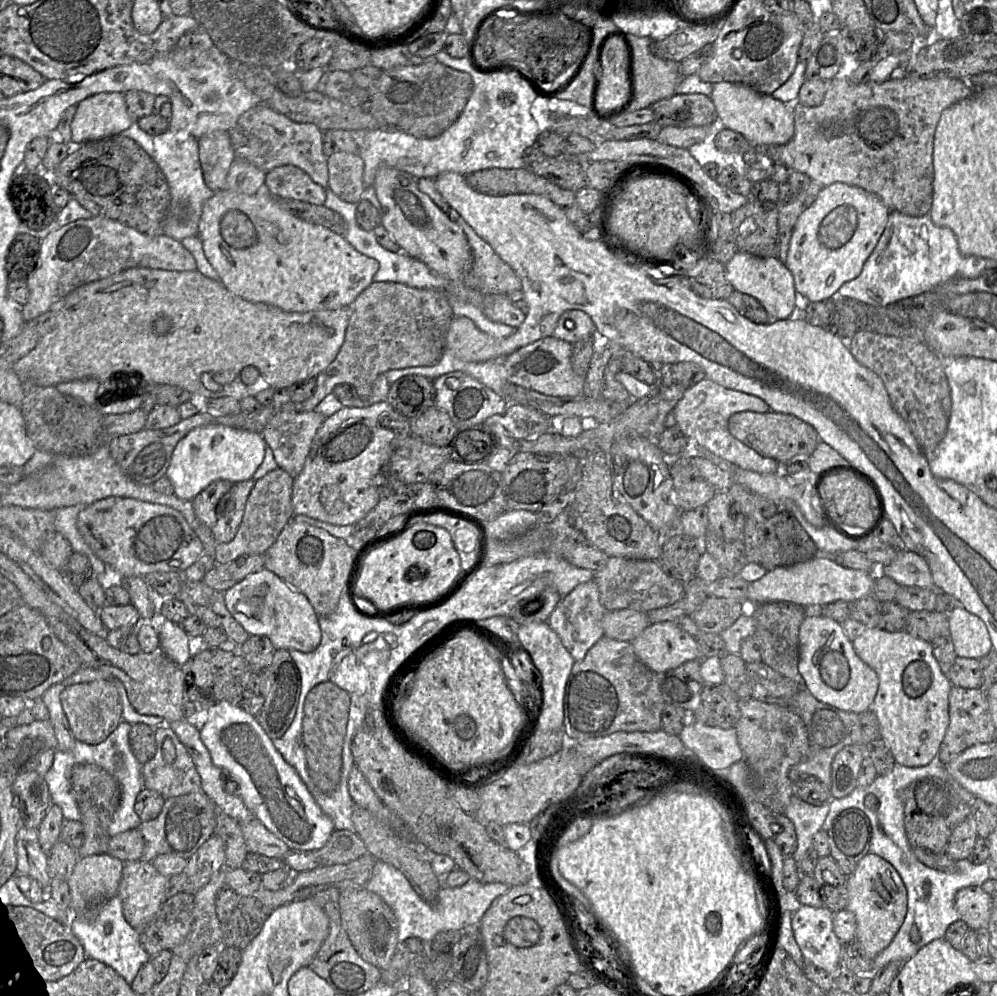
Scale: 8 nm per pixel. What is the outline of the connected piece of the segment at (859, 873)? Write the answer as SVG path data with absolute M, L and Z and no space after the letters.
M868 852L857 864L854 872L847 876L847 906L856 918L855 940L866 954L874 959L893 940L904 922L907 913L907 890L897 870L882 857Z

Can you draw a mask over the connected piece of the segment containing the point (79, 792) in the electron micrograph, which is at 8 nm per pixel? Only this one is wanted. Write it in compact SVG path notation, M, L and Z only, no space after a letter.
M76 764L71 770L71 794L75 799L80 822L84 829L84 841L77 850L79 857L97 855L107 852L110 836L108 828L113 815L121 803L121 790L113 775L95 764Z

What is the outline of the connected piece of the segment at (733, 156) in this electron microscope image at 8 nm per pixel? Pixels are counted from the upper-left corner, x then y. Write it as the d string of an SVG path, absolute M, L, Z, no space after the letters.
M719 119L708 126L708 134L705 139L688 148L690 154L703 167L708 163L715 163L720 167L720 172L727 166L739 169L739 174L745 175L746 166L743 161L742 152L727 152L720 150L715 145L715 137L724 129Z

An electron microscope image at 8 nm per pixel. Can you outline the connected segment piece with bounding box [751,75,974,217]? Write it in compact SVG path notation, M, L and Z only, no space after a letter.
M908 75L902 79L882 83L868 81L864 84L834 78L827 82L827 91L819 106L807 107L800 104L798 99L785 103L793 110L795 123L795 133L789 142L751 147L755 147L759 159L804 173L823 187L837 182L858 186L877 195L890 211L921 217L930 212L933 202L933 143L941 114L951 105L970 97L973 92L967 80L953 78Z

